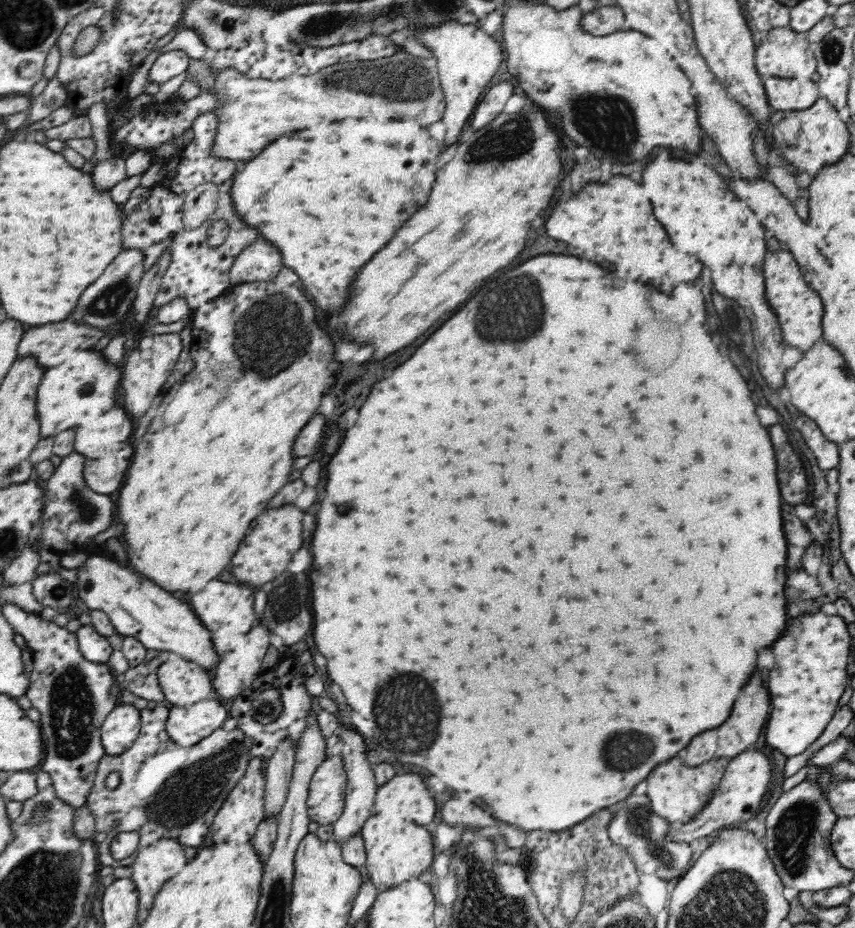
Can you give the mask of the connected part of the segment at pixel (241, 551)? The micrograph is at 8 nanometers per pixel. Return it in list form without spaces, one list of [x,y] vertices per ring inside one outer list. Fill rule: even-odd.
[[[292,504],[276,508],[276,510],[268,510],[266,514],[262,514],[256,520],[254,530],[244,538],[246,548],[238,548],[236,556],[232,558],[234,578],[244,584],[254,584],[254,586],[260,586],[264,582],[278,578],[292,562],[294,552],[298,552],[298,548],[302,548],[304,544],[302,520],[304,520],[304,510]]]

